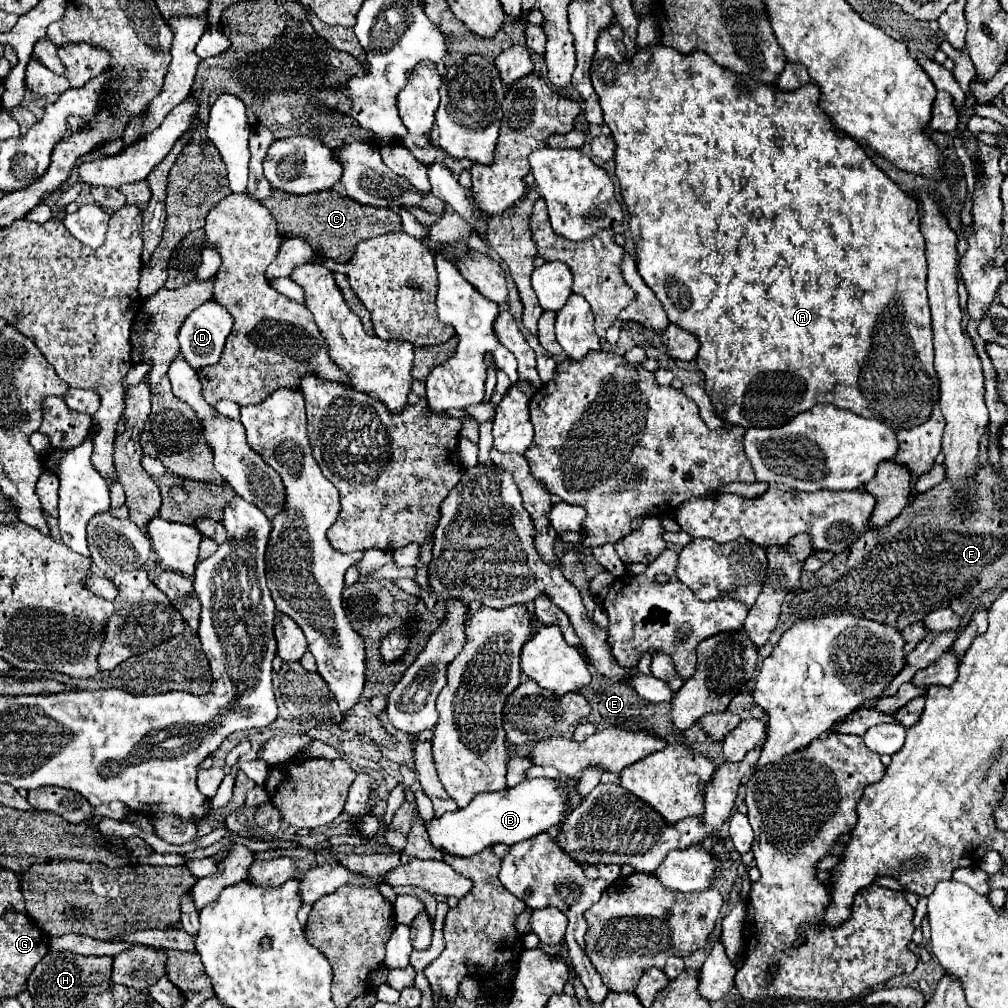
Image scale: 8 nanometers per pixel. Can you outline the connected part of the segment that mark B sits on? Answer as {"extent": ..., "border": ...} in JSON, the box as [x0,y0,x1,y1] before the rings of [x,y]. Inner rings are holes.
{"extent":[426,778,582,856],"border":[[[534,778],[524,780],[514,788],[504,788],[496,792],[478,794],[472,804],[466,808],[458,808],[454,812],[446,812],[442,818],[432,818],[426,822],[426,832],[430,836],[430,842],[436,850],[448,856],[474,856],[482,852],[484,848],[490,848],[494,844],[506,844],[512,846],[516,842],[528,840],[540,832],[550,832],[550,828],[558,826],[562,822],[564,810],[574,810],[582,798],[578,796],[574,782],[554,782],[546,778]],[[566,786],[568,796],[562,796],[556,788]]]}

